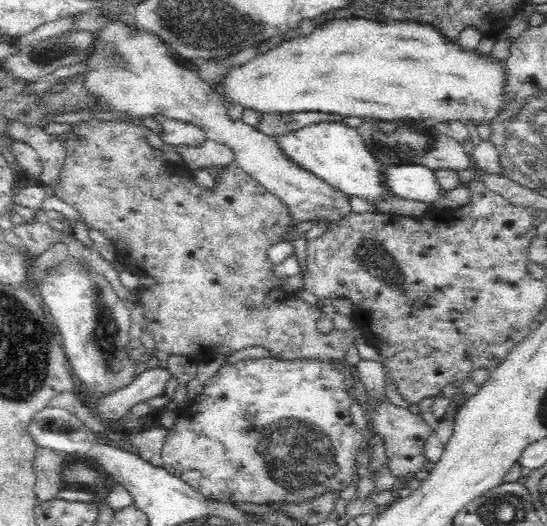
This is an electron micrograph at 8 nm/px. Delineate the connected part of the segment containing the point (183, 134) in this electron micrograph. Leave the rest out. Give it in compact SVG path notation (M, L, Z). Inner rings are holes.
M161 115L154 117L161 126L159 137L167 145L172 147L176 145L202 145L207 139L203 128L192 123L173 120Z

